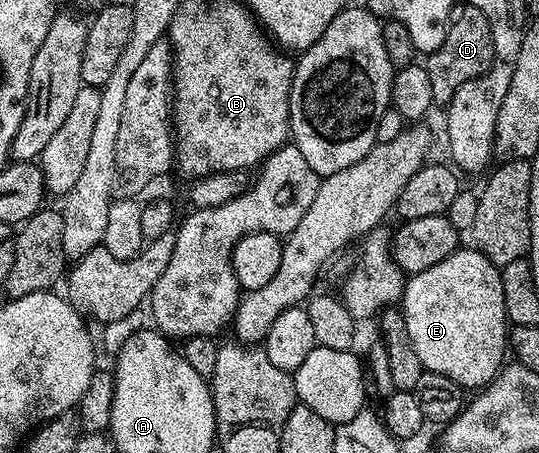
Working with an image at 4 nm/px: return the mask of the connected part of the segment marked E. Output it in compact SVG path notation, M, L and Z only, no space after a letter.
M460 248L454 250L449 256L445 256L445 260L441 260L441 264L433 264L433 268L425 268L425 272L417 272L406 279L401 299L401 309L405 316L405 324L409 328L409 340L413 340L413 352L417 352L417 360L421 360L424 370L441 372L441 376L449 376L449 380L453 380L457 385L464 388L470 388L470 386L482 388L488 382L492 382L496 374L503 369L505 365L503 353L506 355L509 350L509 323L505 312L505 292L501 292L499 272L500 267L492 264L481 251L474 248L468 248L468 250Z

